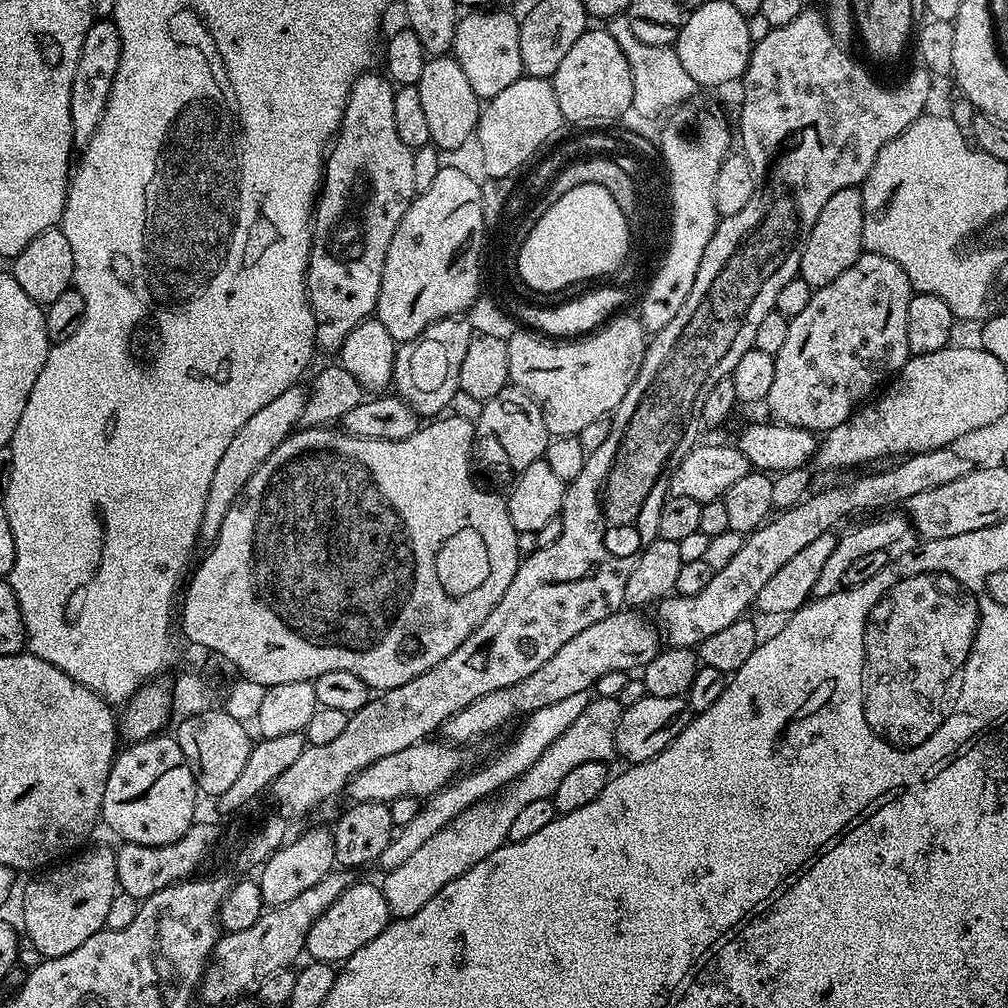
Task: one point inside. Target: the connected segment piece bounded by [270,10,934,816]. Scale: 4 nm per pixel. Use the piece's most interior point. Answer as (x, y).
(812, 120)

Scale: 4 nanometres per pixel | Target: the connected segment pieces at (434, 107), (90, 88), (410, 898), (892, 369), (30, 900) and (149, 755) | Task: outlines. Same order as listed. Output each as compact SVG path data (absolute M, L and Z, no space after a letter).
M448 54L431 57L422 70L422 78L415 86L418 98L422 98L430 141L441 153L448 154L475 137L476 128L480 125L482 101L474 94L470 81L466 79L462 66L458 66L455 58Z
M93 19L90 30L86 30L86 38L82 38L82 50L78 54L78 70L74 70L74 82L70 86L70 122L72 123L72 134L77 141L87 141L89 136L96 135L98 122L104 119L104 107L108 97L112 94L112 83L114 74L120 71L120 55L122 54L122 42L120 41L120 30L113 24L111 19Z
M596 696L589 699L586 710L582 710L582 714L578 714L578 718L574 718L574 722L570 722L570 726L566 726L566 730L562 730L546 750L542 750L538 762L534 762L530 770L505 784L499 792L462 810L462 814L442 826L442 830L427 839L409 860L402 862L402 866L387 869L379 885L386 898L389 917L392 920L410 918L422 910L422 906L426 906L426 902L430 902L446 882L466 874L470 866L478 866L482 858L494 854L494 850L508 840L514 817L529 802L551 799L558 782L562 782L574 766L582 766L582 762L611 761L616 756L616 731L621 711L622 705L617 698Z
M864 252L856 259L854 266L850 266L850 270L842 270L842 274L838 274L838 278L834 278L834 282L815 289L806 310L802 310L802 314L789 319L790 331L786 334L786 343L782 345L782 350L778 350L778 354L775 356L774 382L770 385L770 394L766 401L766 408L772 411L771 419L782 424L789 424L794 428L805 428L817 434L829 432L834 426L849 420L852 413L877 391L875 388L880 383L883 385L889 377L899 372L904 363L910 359L908 343L906 342L906 310L910 310L913 295L914 289L906 278L902 266L898 266L898 262L894 262L890 258L882 258L882 254L874 254L873 252Z
M94 846L85 850L33 875L36 877L22 894L25 937L45 959L70 954L93 934L103 931L107 911L119 891L115 849Z
M161 734L137 740L124 747L117 751L110 778L106 778L106 794L100 807L103 823L108 823L121 836L121 841L130 844L166 846L170 842L178 842L178 838L182 838L182 834L186 834L186 830L190 830L197 819L196 796L198 797L196 779L186 762L186 754L182 754L182 746L178 746L175 735Z

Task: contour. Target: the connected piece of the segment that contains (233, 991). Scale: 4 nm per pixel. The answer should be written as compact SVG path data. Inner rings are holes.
M334 870L322 878L322 882L310 886L310 890L302 890L298 898L290 898L277 908L268 908L260 913L258 922L250 926L250 930L224 932L208 958L208 967L204 969L204 977L200 980L199 999L208 1004L224 1004L227 1000L233 1002L255 993L266 977L274 974L274 970L282 970L293 963L299 952L305 951L304 943L310 934L310 926L325 910L342 894L350 883L349 873L344 870Z

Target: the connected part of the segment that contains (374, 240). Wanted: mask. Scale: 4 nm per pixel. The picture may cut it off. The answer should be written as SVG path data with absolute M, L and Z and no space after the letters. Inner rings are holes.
M369 70L359 76L357 80L353 80L350 94L344 101L344 117L338 121L338 131L327 149L326 159L322 164L322 183L318 199L314 204L314 243L312 255L307 257L306 260L308 304L312 307L312 313L314 314L316 347L320 350L323 350L323 348L339 350L342 342L346 342L346 334L350 334L350 330L354 330L354 326L358 326L375 313L378 294L382 286L382 266L386 262L386 250L390 246L390 238L394 238L394 230L398 230L398 222L402 218L402 214L406 214L406 210L412 205L414 199L412 190L413 149L408 148L406 142L402 142L402 137L398 135L398 129L394 126L394 98L396 97L394 85L387 75L377 72Z

